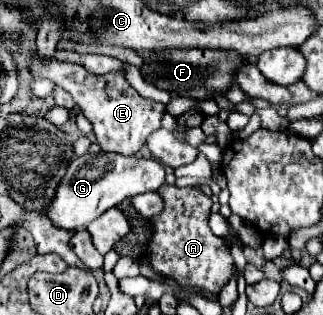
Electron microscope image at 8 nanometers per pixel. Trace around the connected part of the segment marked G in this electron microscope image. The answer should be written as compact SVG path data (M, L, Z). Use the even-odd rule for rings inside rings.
M83 154L69 162L55 196L45 206L43 214L55 228L63 230L85 230L95 218L109 208L117 206L125 198L159 190L165 184L165 168L153 158L123 158L121 154Z

